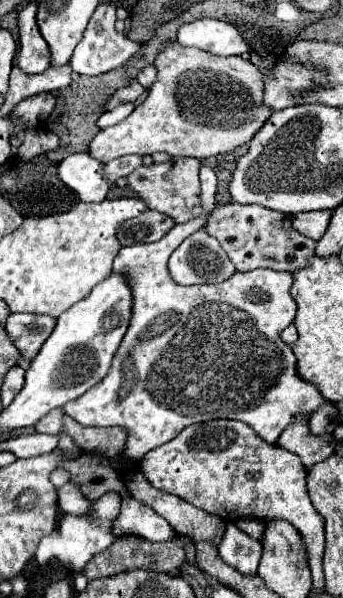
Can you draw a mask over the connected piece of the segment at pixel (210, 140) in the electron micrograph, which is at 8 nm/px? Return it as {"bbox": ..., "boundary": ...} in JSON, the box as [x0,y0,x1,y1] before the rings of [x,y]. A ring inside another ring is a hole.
{"bbox":[88,41,272,163],"boundary":[[[172,41],[158,53],[154,67],[158,75],[144,103],[122,123],[98,131],[90,141],[88,155],[96,161],[108,163],[116,157],[150,155],[154,151],[212,159],[250,143],[272,113],[262,105],[264,75],[242,57],[218,57]]]}

